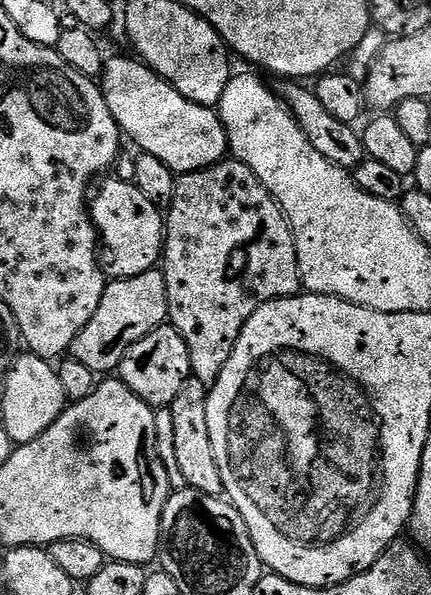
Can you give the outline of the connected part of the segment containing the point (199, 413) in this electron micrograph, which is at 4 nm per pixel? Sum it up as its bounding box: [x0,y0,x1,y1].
[170,377,224,497]

